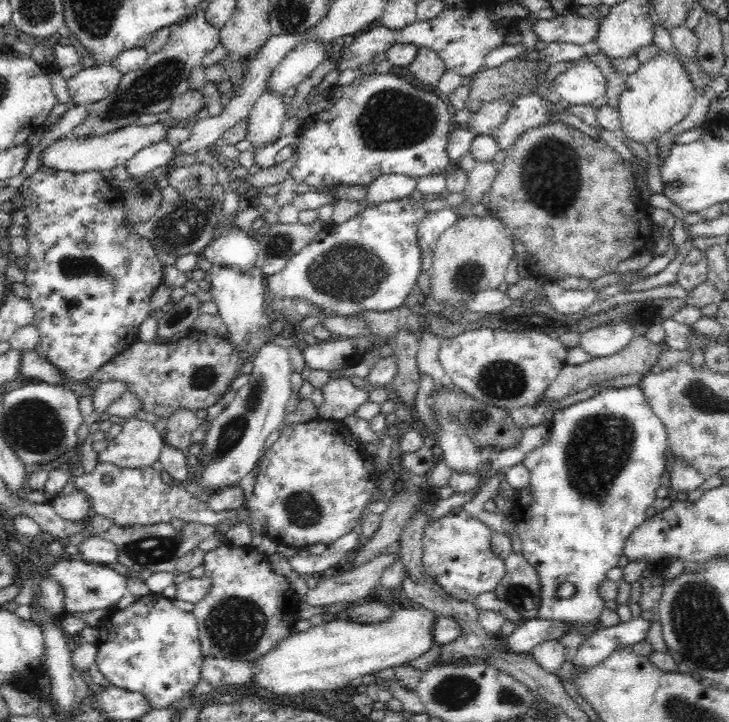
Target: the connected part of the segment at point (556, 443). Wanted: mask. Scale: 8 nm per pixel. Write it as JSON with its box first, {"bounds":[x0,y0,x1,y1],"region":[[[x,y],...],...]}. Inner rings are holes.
{"bounds":[510,384,669,652],"region":[[[640,384],[628,386],[628,388],[608,388],[601,390],[599,394],[576,402],[572,406],[566,406],[558,410],[552,418],[551,436],[548,441],[540,446],[537,450],[527,453],[522,464],[531,472],[529,486],[527,491],[523,493],[523,499],[515,503],[510,517],[516,522],[515,531],[522,541],[521,555],[525,561],[530,563],[538,573],[541,586],[541,601],[539,602],[537,618],[542,620],[559,620],[563,624],[567,624],[567,631],[557,638],[558,642],[566,650],[575,652],[582,646],[584,640],[588,640],[593,636],[596,630],[596,622],[599,620],[602,609],[605,608],[605,600],[598,594],[599,584],[606,579],[606,572],[614,566],[618,566],[618,558],[623,554],[625,542],[632,534],[647,520],[646,509],[656,500],[656,489],[661,486],[661,476],[665,472],[666,466],[666,450],[669,449],[669,439],[667,436],[666,426],[660,421],[660,418],[651,410],[648,400],[640,391]],[[564,582],[572,582],[576,588],[576,592],[570,598],[560,598],[556,594],[558,586]]]}

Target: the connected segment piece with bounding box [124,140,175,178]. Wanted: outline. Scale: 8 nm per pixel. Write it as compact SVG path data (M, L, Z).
M166 140L143 148L124 164L128 178L139 177L152 172L158 166L168 165L174 149L175 147Z

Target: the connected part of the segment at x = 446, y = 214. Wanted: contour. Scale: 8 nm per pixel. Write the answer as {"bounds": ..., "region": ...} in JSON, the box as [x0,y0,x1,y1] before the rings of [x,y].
{"bounds":[417,208,457,274],"region":[[[444,208],[437,211],[428,211],[420,222],[417,237],[422,251],[421,269],[427,274],[431,271],[431,262],[439,236],[447,228],[450,228],[456,220],[457,216],[453,209]]]}

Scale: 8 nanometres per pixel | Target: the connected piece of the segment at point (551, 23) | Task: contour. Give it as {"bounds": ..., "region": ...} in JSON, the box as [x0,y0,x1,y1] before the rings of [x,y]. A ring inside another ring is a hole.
{"bounds":[532,12,601,45],"region":[[[568,12],[566,15],[553,17],[551,19],[537,19],[533,23],[532,30],[540,37],[543,45],[552,42],[570,42],[571,44],[584,45],[593,41],[601,18],[581,17],[576,13]]]}

